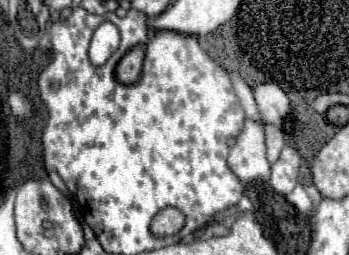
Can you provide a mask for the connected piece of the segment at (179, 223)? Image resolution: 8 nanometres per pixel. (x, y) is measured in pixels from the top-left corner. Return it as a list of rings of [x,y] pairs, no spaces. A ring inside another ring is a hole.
[[[164,208],[152,218],[150,230],[154,236],[164,238],[164,236],[176,234],[182,226],[184,226],[184,214],[176,208]]]

